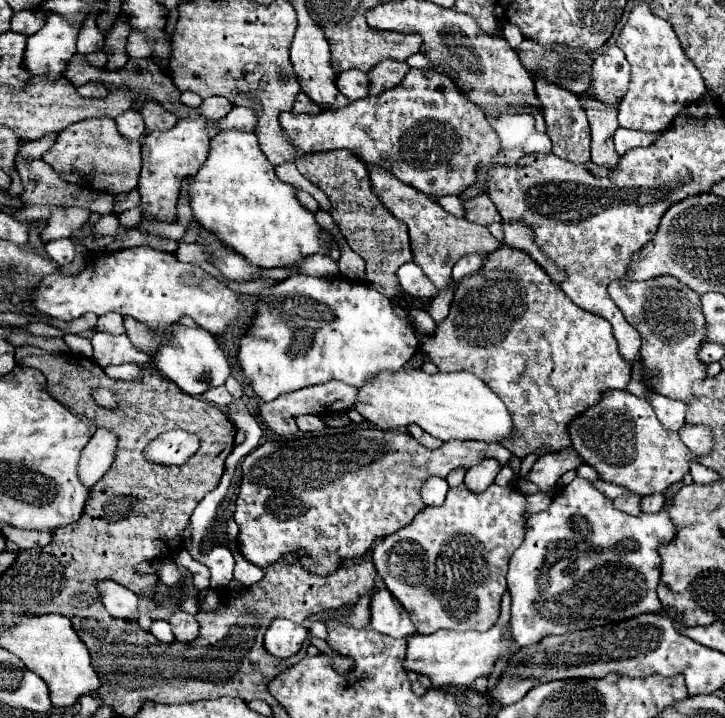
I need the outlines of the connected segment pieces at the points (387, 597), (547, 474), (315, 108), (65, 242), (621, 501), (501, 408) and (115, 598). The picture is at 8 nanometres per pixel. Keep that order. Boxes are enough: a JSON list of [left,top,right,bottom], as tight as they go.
[[370,588,414,638],[530,448,582,490],[292,92,324,114],[46,238,74,266],[614,494,642,516],[354,370,514,444],[98,580,138,620]]

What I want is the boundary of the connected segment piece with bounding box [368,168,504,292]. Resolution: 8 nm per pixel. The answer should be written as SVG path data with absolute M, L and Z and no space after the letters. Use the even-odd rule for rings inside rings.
M368 168L368 172L370 172L372 188L380 196L382 204L388 206L390 212L408 226L414 262L432 280L436 292L446 292L452 288L452 266L458 258L462 258L466 254L486 256L504 246L500 240L496 240L488 232L486 226L478 226L466 218L456 218L456 216L444 212L444 208L440 208L440 204L432 202L426 194L418 192L416 188L402 184L390 172L386 172L382 168Z

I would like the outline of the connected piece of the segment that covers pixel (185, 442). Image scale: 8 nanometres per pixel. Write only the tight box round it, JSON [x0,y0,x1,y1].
[144,430,200,466]

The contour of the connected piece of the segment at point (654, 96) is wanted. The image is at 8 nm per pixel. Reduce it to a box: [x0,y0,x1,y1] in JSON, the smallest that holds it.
[618,4,706,132]

